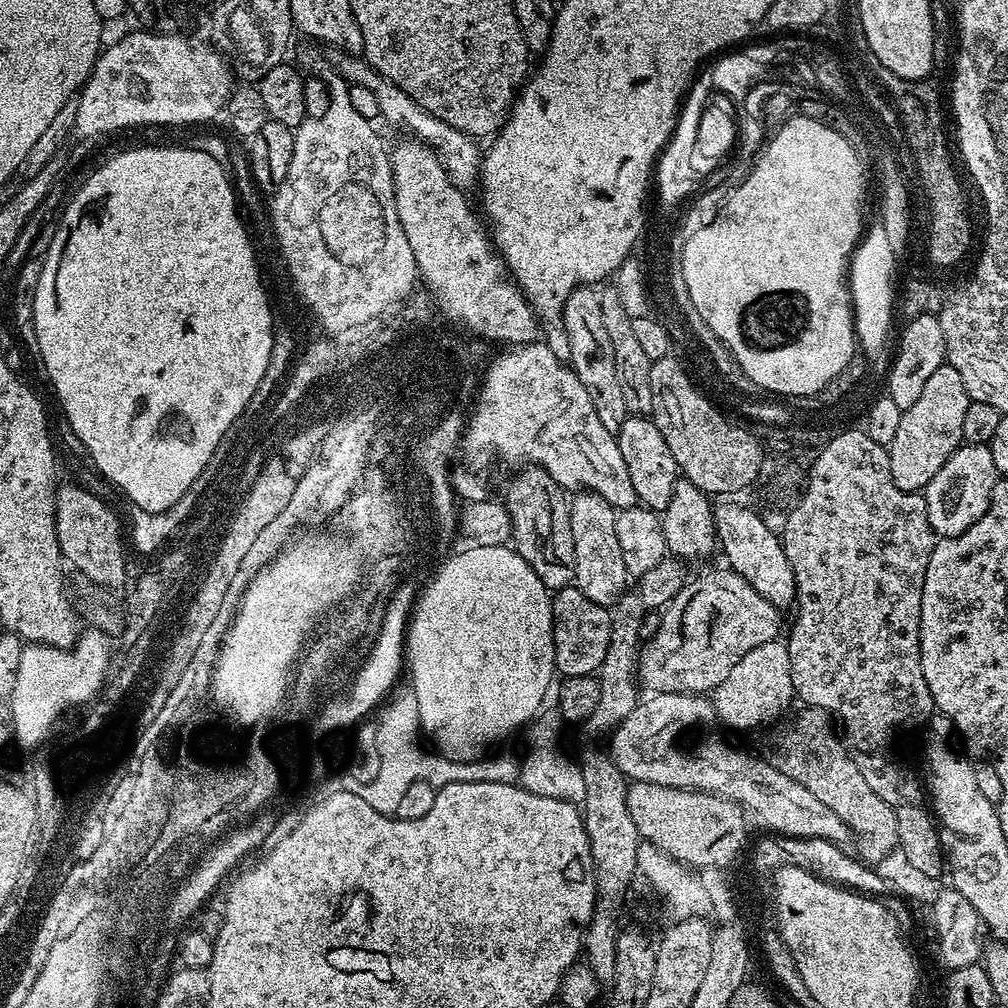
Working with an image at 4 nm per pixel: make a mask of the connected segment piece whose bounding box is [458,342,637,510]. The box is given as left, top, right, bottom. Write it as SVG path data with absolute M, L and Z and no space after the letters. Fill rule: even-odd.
M544 342L521 344L501 352L504 353L488 369L483 369L474 399L476 409L472 417L467 417L463 430L468 437L470 467L459 499L489 499L484 456L490 455L493 448L504 460L528 459L524 461L529 465L545 468L565 490L597 492L617 510L635 505L634 482L630 482L619 439L602 426L586 386L582 386L571 367L565 361L563 364Z

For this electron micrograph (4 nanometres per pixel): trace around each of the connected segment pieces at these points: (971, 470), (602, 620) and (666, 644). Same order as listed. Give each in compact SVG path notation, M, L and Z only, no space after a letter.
M963 443L954 454L950 454L946 466L942 466L942 470L930 478L928 487L922 492L930 526L937 537L957 536L970 530L970 526L974 526L974 522L986 514L997 479L994 454L989 445Z
M575 586L559 589L552 596L552 633L556 670L561 677L599 673L602 658L610 646L610 622L612 613L598 602L590 602L586 594Z
M721 566L716 568L713 572L708 572L705 576L700 576L697 580L689 579L685 583L683 590L675 596L668 604L668 607L659 613L660 625L656 628L656 633L652 637L643 641L640 655L638 657L638 680L641 685L644 684L649 689L649 693L655 694L658 692L695 692L697 694L712 694L717 686L726 681L727 675L750 650L754 650L756 646L761 646L762 643L768 643L771 640L777 639L780 636L780 616L782 616L781 609L776 608L770 602L766 602L766 598L762 598L762 594L758 594L758 590L754 590L754 586L750 586L750 582L746 582L746 578L742 578L731 568Z

